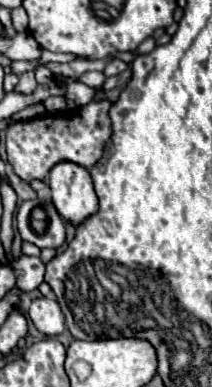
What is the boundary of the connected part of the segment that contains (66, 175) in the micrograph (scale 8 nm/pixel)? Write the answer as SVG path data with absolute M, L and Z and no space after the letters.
M60 161L50 169L48 185L52 189L52 201L64 221L78 225L88 213L96 213L96 193L86 167Z

